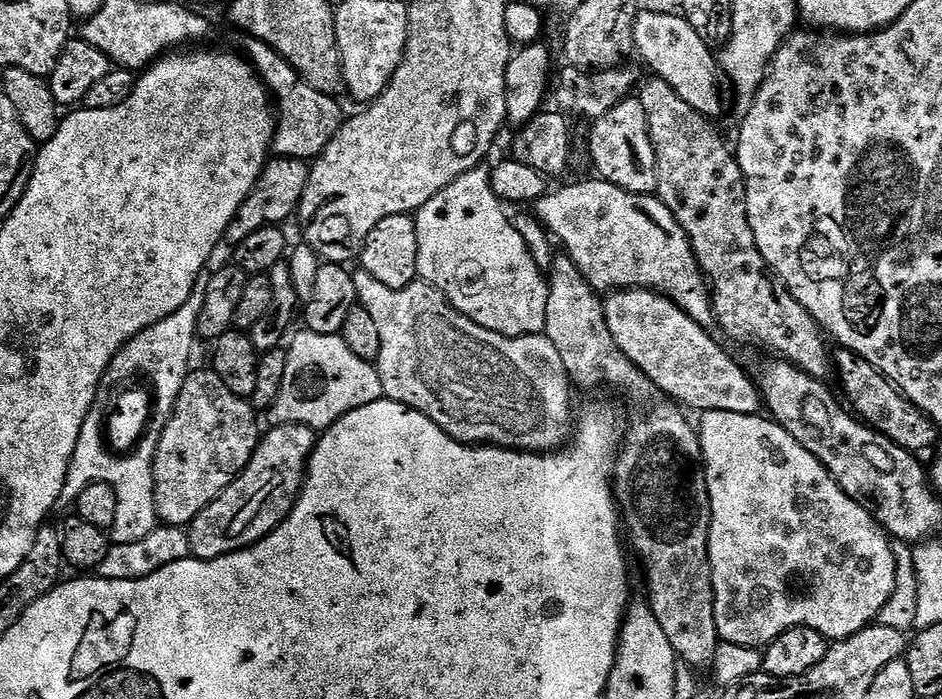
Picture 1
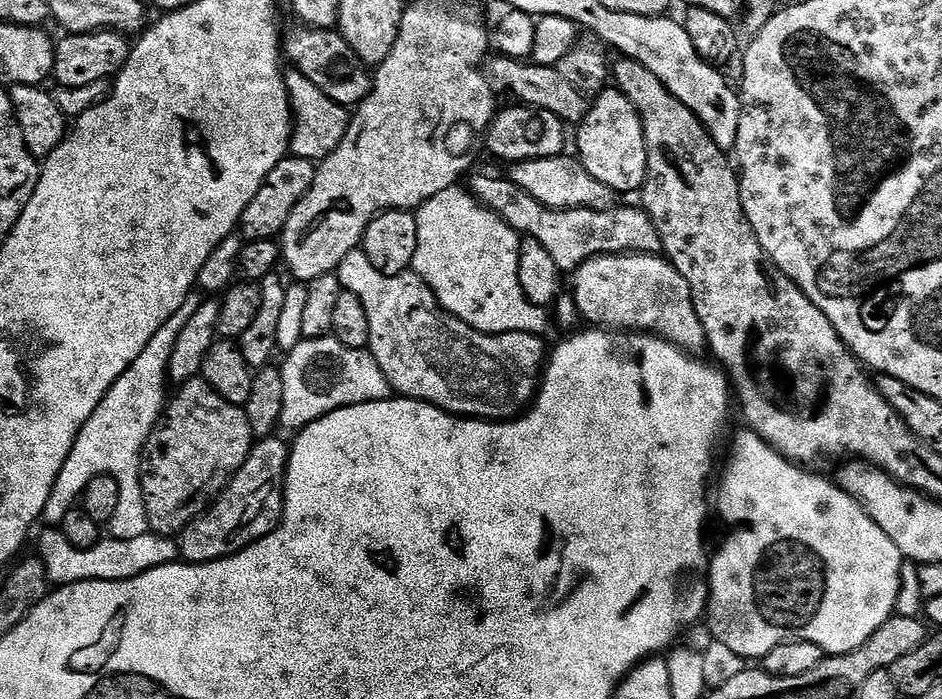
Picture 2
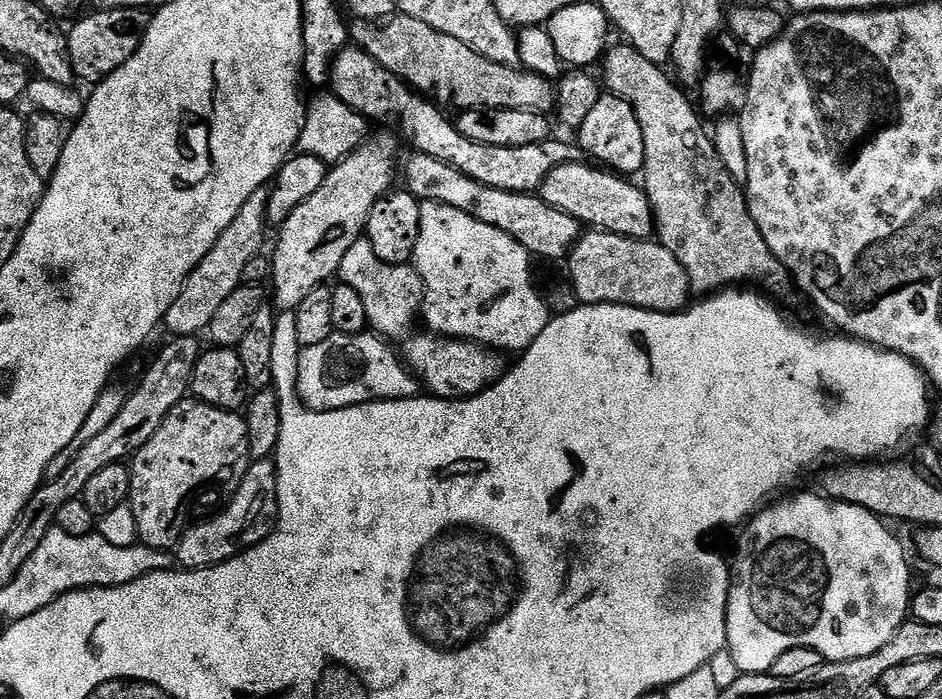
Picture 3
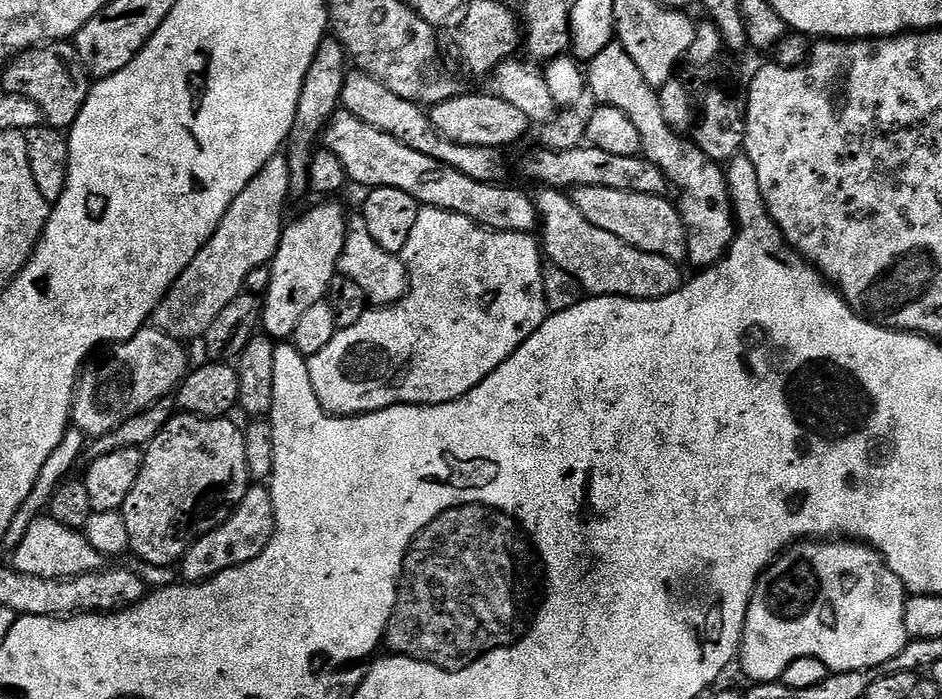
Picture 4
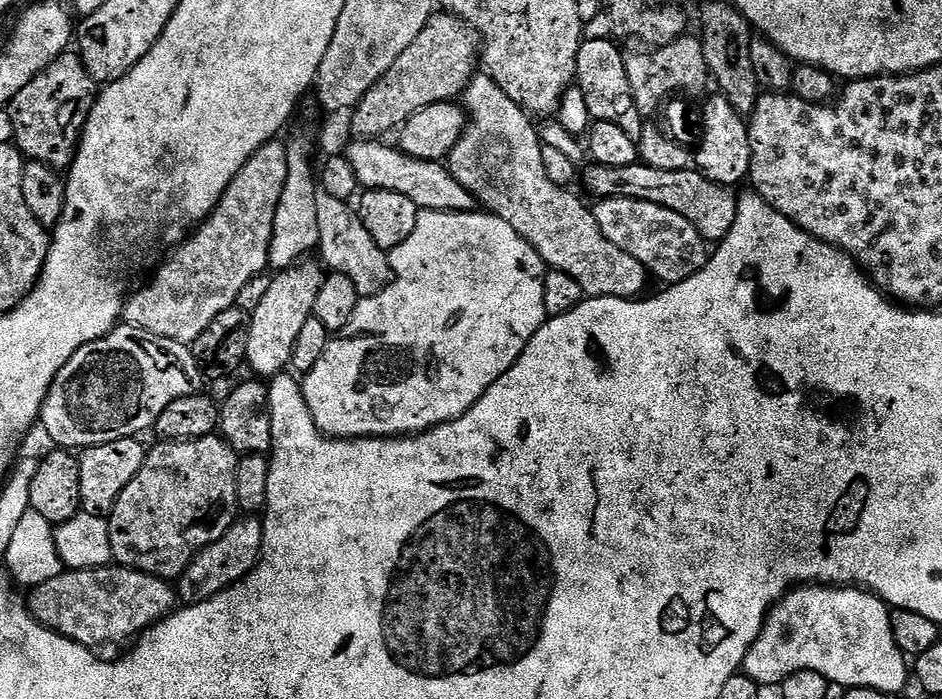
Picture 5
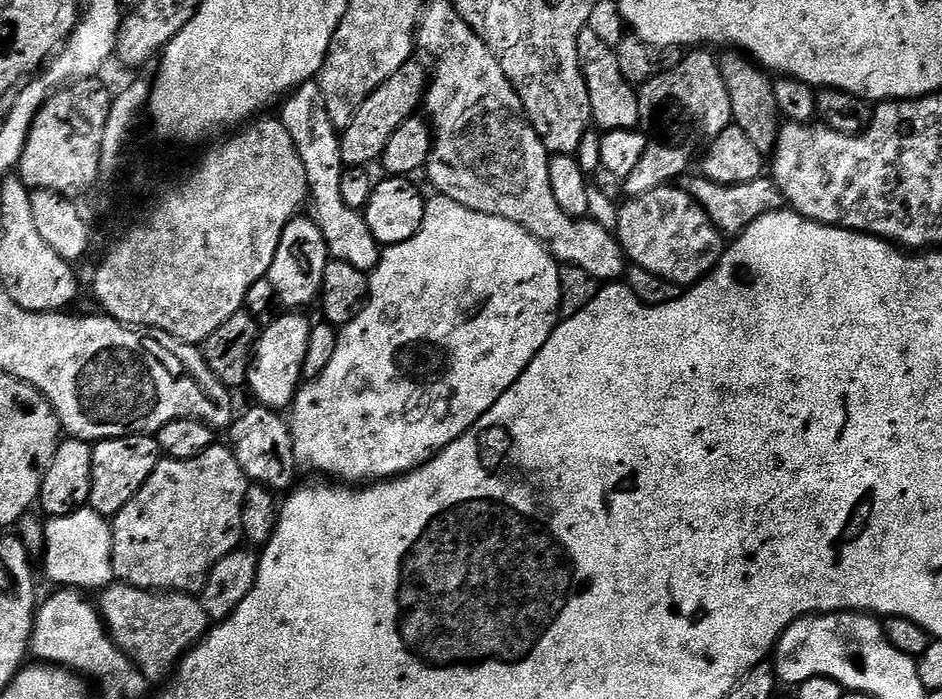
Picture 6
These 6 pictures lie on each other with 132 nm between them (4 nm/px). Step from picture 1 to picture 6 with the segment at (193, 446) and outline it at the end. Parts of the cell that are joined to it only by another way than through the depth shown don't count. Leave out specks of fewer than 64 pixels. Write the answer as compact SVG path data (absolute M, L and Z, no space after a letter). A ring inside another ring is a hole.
M220 442L213 443L194 458L161 459L138 494L111 517L113 577L121 584L147 588L149 592L195 593L208 579L209 570L241 547L242 498L249 486L231 447L224 445L223 448Z

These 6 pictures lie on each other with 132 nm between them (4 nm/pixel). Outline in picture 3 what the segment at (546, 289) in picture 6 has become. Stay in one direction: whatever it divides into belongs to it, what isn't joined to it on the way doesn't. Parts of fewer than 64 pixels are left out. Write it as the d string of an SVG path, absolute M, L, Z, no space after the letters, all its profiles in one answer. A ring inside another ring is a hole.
M430 200L420 205L420 233L414 257L414 267L424 283L422 320L431 331L458 340L471 340L501 353L519 354L529 348L546 330L550 319L550 309L543 295L536 293L532 285L532 264L530 253L510 234L478 222L470 214L454 206L439 204ZM365 330L359 336L334 334L318 346L303 349L298 362L300 398L315 412L333 412L376 400L411 400L421 395L422 385L389 341Z

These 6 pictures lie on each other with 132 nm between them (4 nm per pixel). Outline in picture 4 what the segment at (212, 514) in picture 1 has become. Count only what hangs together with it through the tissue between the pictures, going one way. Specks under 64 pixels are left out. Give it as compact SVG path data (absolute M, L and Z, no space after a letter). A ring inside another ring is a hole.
M264 486L249 487L242 502L236 505L229 516L232 517L225 524L218 525L213 532L208 530L197 536L186 550L184 559L179 561L179 575L187 583L198 584L201 580L211 580L222 570L230 570L258 558L258 554L262 554L262 550L270 542L272 533L276 531L272 494Z

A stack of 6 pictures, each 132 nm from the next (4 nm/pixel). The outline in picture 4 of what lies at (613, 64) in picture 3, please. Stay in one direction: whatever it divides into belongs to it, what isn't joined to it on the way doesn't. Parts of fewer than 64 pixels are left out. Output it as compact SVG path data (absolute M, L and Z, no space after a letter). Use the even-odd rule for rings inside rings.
M613 42L586 64L586 88L600 106L622 110L638 126L643 155L668 179L673 189L680 191L678 207L682 222L688 228L688 259L696 270L703 270L724 259L738 231L734 223L732 198L728 194L728 178L725 169L706 154L691 139L672 131L660 109L657 89L651 88L642 78L638 66L626 54L626 50Z

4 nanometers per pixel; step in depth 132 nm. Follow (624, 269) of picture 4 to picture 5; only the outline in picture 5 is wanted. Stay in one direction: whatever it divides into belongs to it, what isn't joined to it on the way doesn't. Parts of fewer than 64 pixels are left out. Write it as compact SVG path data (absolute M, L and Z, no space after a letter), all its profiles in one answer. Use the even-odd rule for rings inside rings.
M491 75L473 76L472 83L463 93L462 100L471 120L462 138L446 158L446 167L452 176L458 178L468 192L476 197L477 201L482 202L487 211L510 222L510 226L514 226L514 230L518 230L518 234L522 234L526 242L534 245L549 269L578 278L578 282L589 297L639 297L643 293L640 291L647 286L648 280L650 281L648 269L642 266L642 262L638 262L638 258L626 254L626 250L614 246L614 242L610 242L610 238L602 234L595 211L591 207L587 208L574 193L568 192L572 190L556 184L550 178L550 174L546 174L545 146L541 143L537 125L532 125L533 117L515 100L508 97Z

